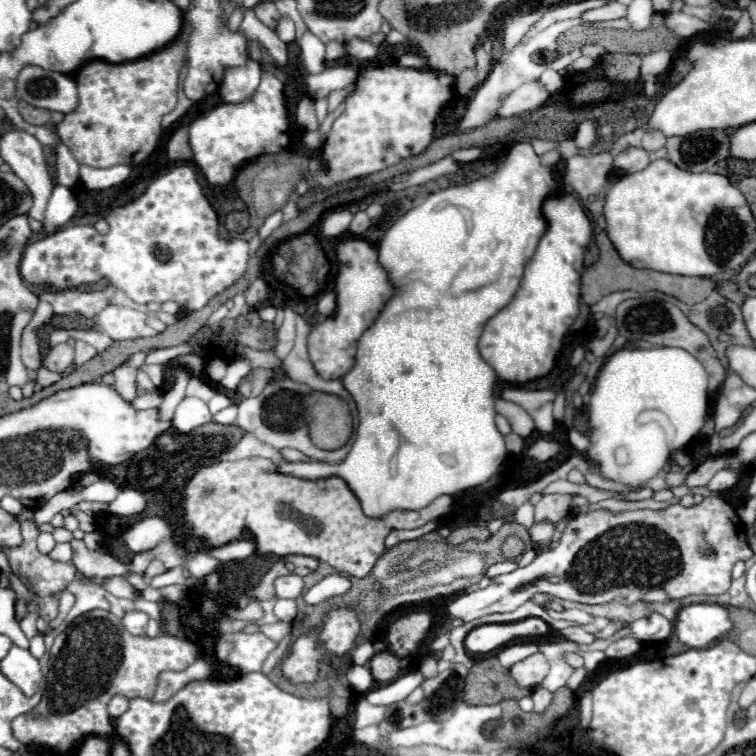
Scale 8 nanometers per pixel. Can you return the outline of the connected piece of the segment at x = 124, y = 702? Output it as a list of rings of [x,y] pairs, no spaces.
[[[117,694],[117,696],[113,696],[111,698],[111,702],[109,702],[109,714],[111,714],[111,722],[112,718],[119,718],[125,710],[129,708],[129,700],[123,696],[123,694]]]

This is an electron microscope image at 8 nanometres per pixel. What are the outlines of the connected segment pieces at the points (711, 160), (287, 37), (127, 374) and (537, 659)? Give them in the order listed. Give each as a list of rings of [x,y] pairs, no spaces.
[[[723,130],[695,132],[685,138],[667,138],[669,160],[689,172],[711,170],[717,162],[729,158],[729,136]]]
[[[281,18],[279,24],[277,24],[277,36],[283,40],[283,42],[293,42],[295,40],[295,22],[291,18]]]
[[[137,352],[137,354],[133,354],[127,364],[115,368],[115,372],[113,372],[115,374],[115,380],[117,380],[115,382],[115,390],[125,400],[129,400],[129,402],[133,402],[133,398],[137,396],[137,390],[135,390],[135,372],[137,372],[139,366],[143,366],[147,354],[149,352]]]
[[[533,654],[511,668],[511,676],[521,688],[537,688],[549,672],[549,662],[543,654]]]

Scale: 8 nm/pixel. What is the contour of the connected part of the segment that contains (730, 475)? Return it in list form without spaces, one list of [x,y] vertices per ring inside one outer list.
[[[725,468],[725,470],[721,470],[713,476],[713,480],[707,484],[707,488],[713,490],[713,492],[725,492],[727,488],[735,486],[737,480],[739,480],[739,472],[731,470],[731,468]]]

